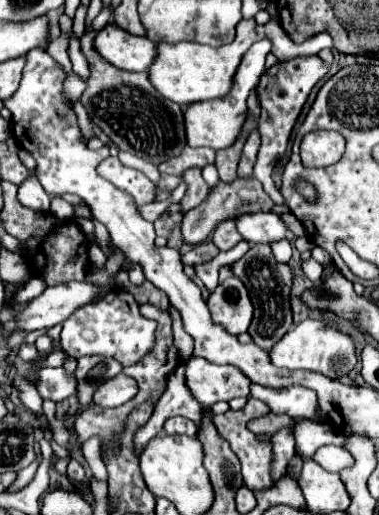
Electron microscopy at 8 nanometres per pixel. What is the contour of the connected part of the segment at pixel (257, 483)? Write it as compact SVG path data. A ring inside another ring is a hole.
M251 397L243 409L239 409L239 411L229 409L227 413L213 417L217 431L229 441L231 449L237 453L237 457L239 457L241 463L243 483L247 485L251 491L269 489L269 487L273 485L273 479L271 479L272 443L271 441L257 441L257 437L247 429L247 423L249 423L251 419L261 417L261 415L267 415L267 413L269 413L269 407Z

